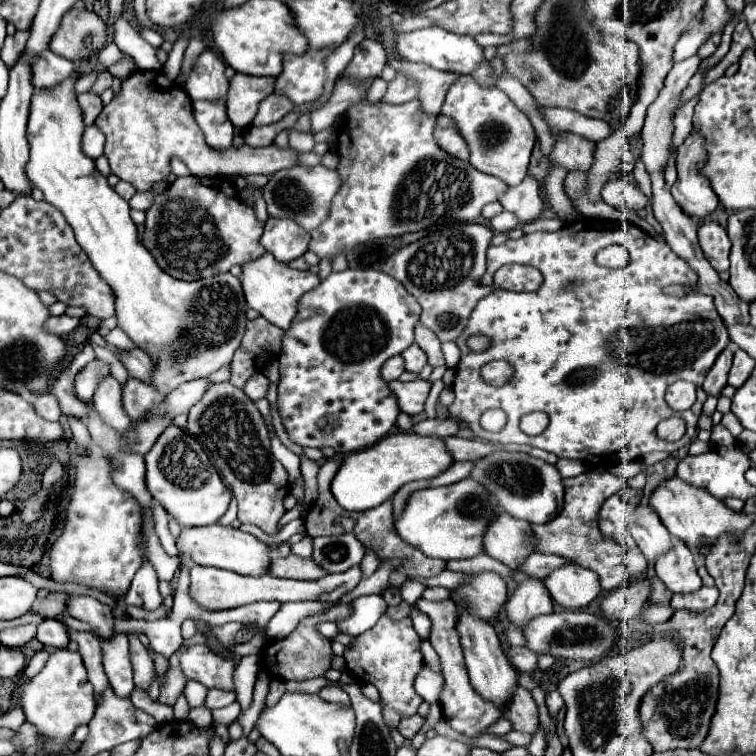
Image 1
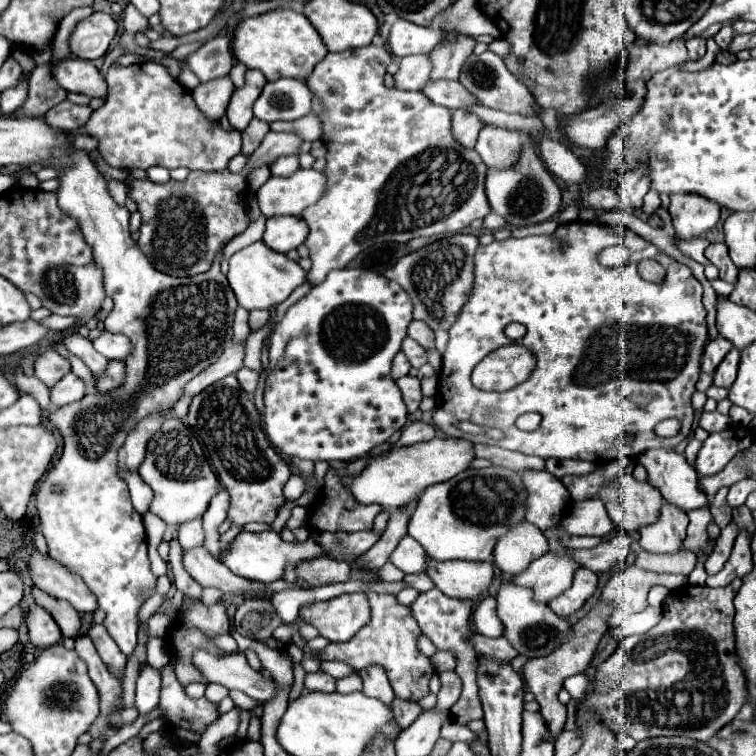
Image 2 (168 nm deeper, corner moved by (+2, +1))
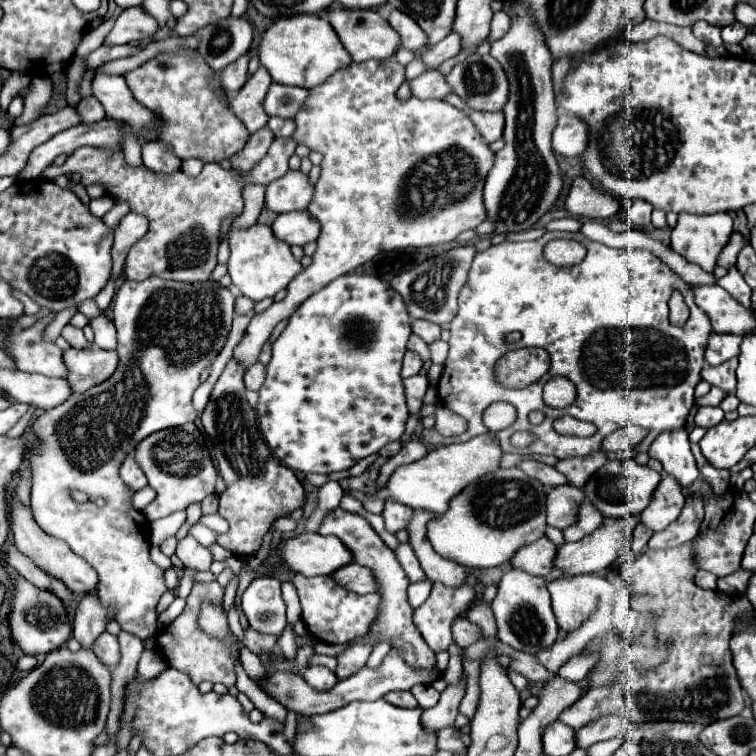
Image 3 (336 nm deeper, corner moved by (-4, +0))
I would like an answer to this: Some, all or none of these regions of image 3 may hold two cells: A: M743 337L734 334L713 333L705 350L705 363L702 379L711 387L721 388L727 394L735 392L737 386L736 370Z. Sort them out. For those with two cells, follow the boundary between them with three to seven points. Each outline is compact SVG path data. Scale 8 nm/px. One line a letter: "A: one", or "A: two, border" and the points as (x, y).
A: two, border (736, 357), (731, 356), (717, 365), (706, 364)

